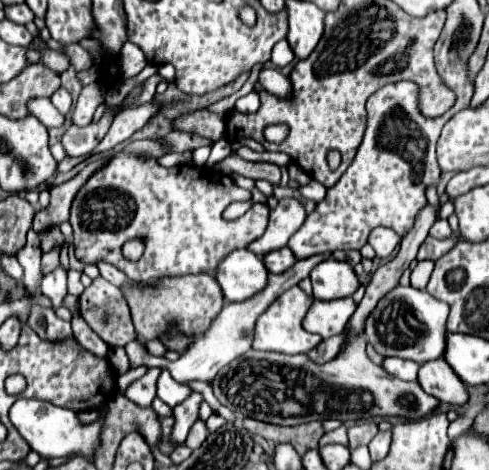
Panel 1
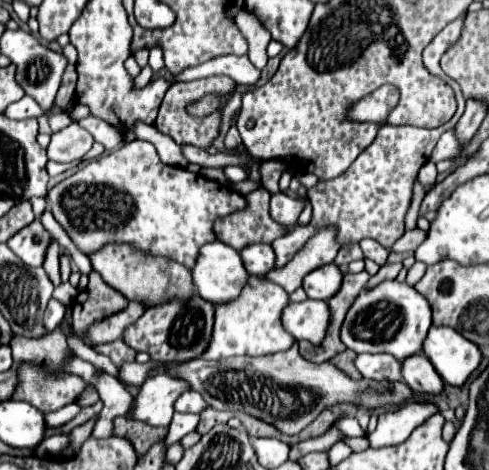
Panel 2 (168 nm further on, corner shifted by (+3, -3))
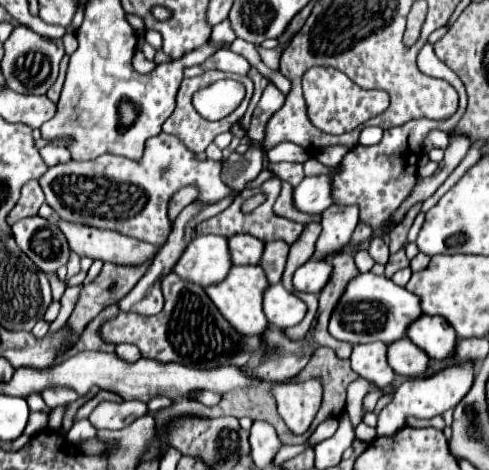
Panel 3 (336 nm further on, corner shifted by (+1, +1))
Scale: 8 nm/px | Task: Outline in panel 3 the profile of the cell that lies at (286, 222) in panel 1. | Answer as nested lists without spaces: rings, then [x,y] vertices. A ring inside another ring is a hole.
[[[304,177],[304,181],[298,187],[294,187],[292,203],[298,211],[310,215],[318,215],[324,209],[328,209],[332,205],[332,199],[328,195],[328,177]]]

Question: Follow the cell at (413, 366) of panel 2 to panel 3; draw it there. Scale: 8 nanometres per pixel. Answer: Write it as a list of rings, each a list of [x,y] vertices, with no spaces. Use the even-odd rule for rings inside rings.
[[[404,337],[400,343],[392,343],[388,347],[388,363],[398,375],[422,377],[430,367],[430,357],[408,337]]]

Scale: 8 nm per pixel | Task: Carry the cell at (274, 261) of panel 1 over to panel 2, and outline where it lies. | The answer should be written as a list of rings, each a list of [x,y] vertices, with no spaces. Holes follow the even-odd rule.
[[[250,243],[240,251],[240,257],[250,275],[266,275],[274,267],[274,251],[266,243]]]

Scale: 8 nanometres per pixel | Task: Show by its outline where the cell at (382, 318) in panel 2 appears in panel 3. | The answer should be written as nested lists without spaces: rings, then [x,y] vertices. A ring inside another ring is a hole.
[[[362,273],[352,283],[348,283],[340,303],[336,305],[330,319],[330,333],[340,341],[352,345],[382,341],[386,345],[396,343],[406,337],[408,327],[422,315],[420,297],[410,293],[406,287],[396,285],[392,279],[378,277],[374,273]]]

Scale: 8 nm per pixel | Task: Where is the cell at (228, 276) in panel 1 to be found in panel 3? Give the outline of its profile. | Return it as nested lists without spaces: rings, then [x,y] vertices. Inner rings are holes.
[[[198,235],[186,247],[184,257],[180,257],[180,263],[174,267],[174,273],[200,287],[210,287],[222,283],[230,269],[232,257],[228,239],[220,235]]]

